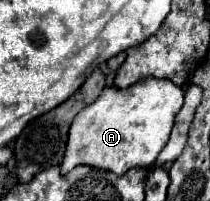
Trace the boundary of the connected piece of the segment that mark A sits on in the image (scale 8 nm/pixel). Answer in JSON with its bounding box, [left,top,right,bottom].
[61,78,183,174]

